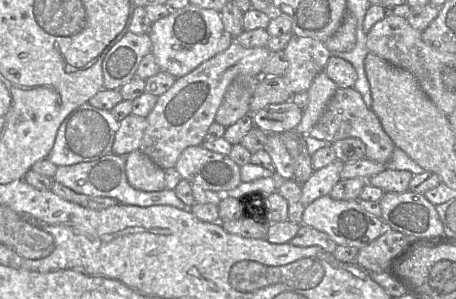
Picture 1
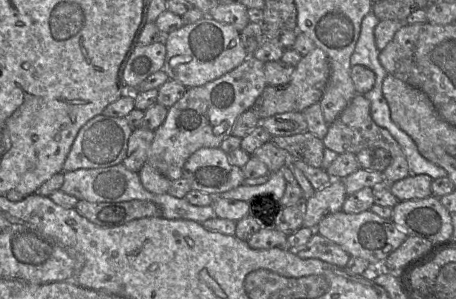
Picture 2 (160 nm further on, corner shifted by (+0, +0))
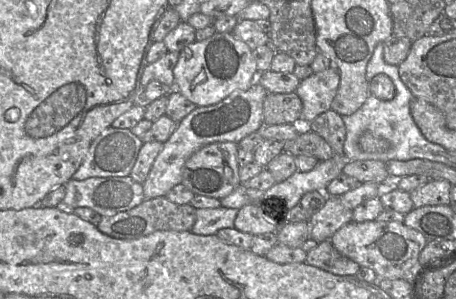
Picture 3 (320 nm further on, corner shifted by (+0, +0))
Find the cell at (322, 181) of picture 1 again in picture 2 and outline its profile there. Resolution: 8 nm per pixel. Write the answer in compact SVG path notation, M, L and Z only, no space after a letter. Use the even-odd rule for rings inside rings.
M333 179L327 186L315 191L303 204L303 226L315 229L325 216L342 210L346 197L342 179Z

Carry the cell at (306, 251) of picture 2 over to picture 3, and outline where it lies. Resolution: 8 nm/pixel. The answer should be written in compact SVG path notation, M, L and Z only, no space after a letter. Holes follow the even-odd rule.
M329 240L309 249L305 263L339 276L355 276L360 269L356 262L339 253Z

